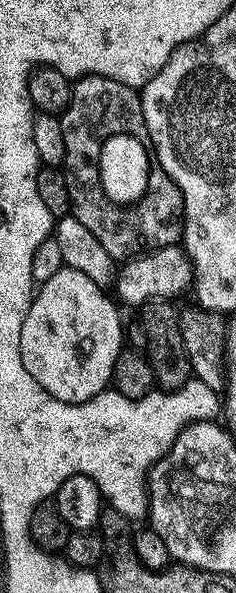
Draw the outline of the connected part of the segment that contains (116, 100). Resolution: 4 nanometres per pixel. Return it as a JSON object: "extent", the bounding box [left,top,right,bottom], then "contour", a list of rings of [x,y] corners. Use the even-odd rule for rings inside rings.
{"extent":[59,77,143,161],"contour":[[[80,77],[74,84],[79,88],[79,93],[70,95],[75,105],[67,105],[71,113],[64,113],[67,121],[59,121],[61,129],[67,129],[63,149],[71,149],[71,161],[87,161],[87,153],[99,153],[99,146],[113,135],[135,135],[143,129],[143,103],[136,90],[117,83],[114,77]],[[91,137],[95,137],[95,141],[91,141]]]}

